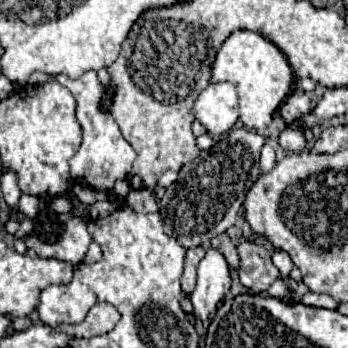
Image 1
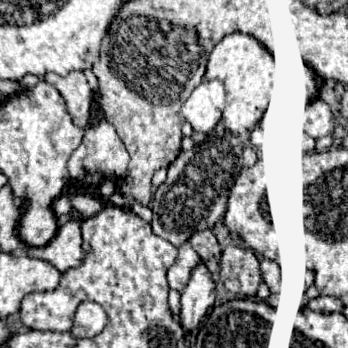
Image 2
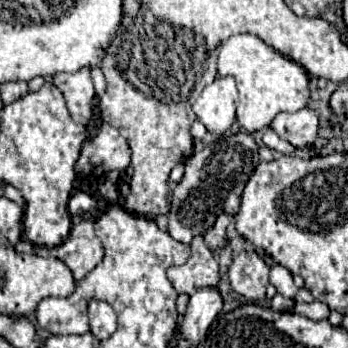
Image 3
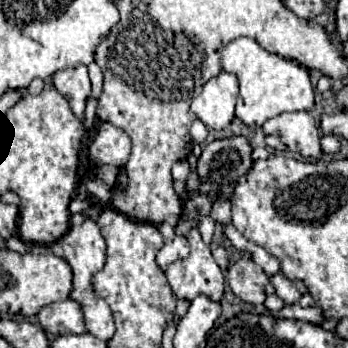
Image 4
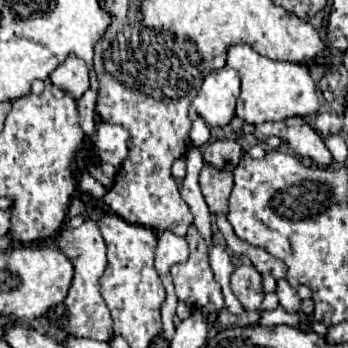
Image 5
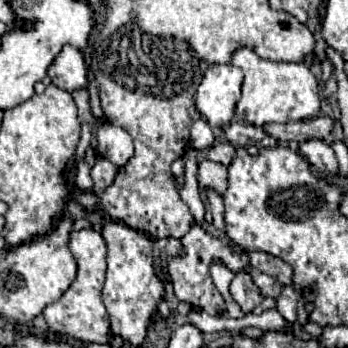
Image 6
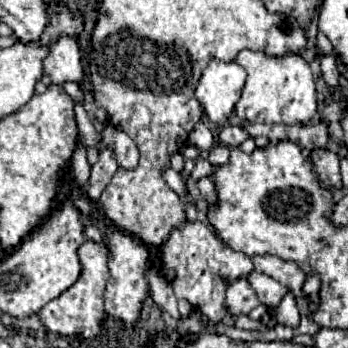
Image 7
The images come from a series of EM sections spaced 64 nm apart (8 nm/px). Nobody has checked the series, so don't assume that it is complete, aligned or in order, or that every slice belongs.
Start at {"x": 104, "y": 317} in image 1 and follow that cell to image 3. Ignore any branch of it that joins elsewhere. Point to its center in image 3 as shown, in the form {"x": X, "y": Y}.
{"x": 102, "y": 318}

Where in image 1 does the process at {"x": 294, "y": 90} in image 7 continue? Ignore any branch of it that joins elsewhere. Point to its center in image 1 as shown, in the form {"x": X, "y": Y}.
{"x": 264, "y": 78}

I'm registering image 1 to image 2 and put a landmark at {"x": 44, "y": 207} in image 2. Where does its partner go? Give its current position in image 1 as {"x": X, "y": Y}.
{"x": 52, "y": 207}

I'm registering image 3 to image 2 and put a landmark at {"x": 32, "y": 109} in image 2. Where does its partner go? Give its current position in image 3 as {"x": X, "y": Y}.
{"x": 34, "y": 109}

